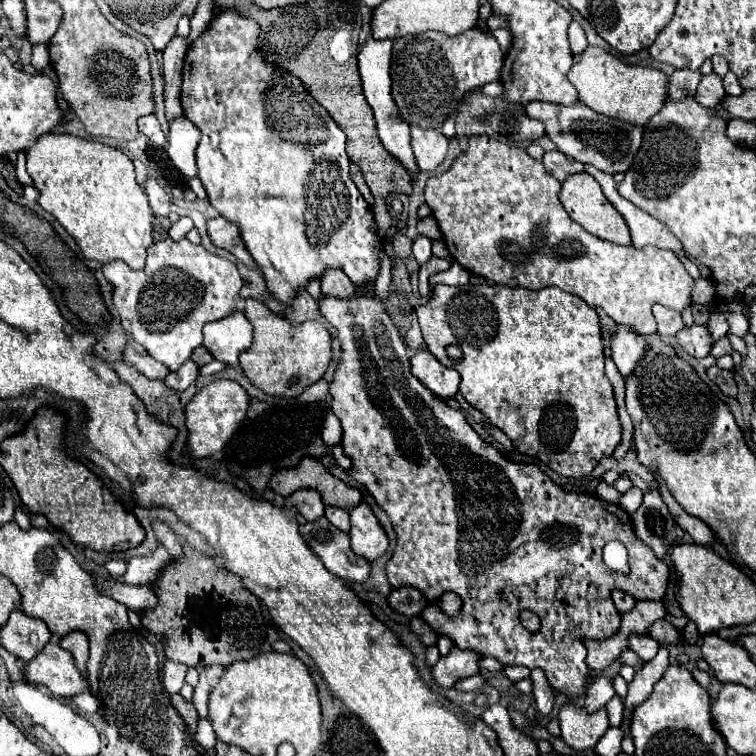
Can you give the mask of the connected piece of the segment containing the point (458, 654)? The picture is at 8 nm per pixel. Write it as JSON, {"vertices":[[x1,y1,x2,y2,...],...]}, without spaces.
{"vertices":[[452,647,452,653,442,657,432,667,432,677,438,687,452,687,456,679,470,677,478,673,478,655,474,651,462,651,458,647]]}

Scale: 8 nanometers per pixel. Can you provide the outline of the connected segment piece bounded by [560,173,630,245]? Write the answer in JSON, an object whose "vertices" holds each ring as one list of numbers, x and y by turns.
{"vertices":[[576,173,570,175,564,183,562,183,562,191,560,191,560,201,566,209,566,213,578,223,582,225,586,231,590,231,592,235,618,243,618,245,630,245,630,231,624,223,624,219,620,219,620,213,612,207,612,203,608,203,608,199,604,199,604,193,600,189,600,185,592,179,592,175,588,173]]}

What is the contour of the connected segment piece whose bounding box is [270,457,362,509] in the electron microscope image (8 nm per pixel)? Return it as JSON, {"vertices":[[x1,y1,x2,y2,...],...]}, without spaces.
{"vertices":[[304,457,292,469,280,469,270,477,270,489,288,497,296,489,316,489,326,505,352,509,362,501,362,493,336,479,318,459]]}

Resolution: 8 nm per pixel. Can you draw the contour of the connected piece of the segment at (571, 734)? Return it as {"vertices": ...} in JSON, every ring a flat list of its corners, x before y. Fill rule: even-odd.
{"vertices":[[564,705,560,711,562,739,574,751,594,749,596,741,606,733,608,727,610,723,604,709,590,715,574,705]]}

